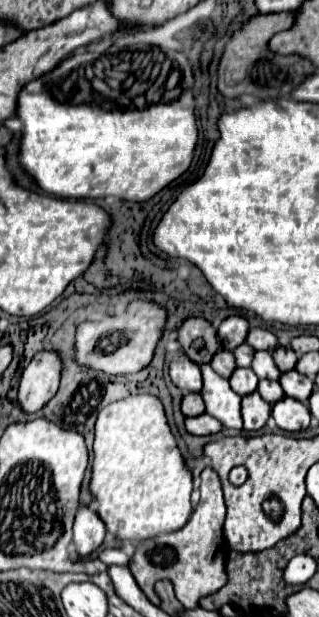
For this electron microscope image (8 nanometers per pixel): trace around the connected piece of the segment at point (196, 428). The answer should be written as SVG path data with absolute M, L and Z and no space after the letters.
M199 414L199 416L191 416L191 418L185 418L185 430L189 434L199 434L199 436L205 436L205 434L215 434L221 430L221 424L209 416L209 414Z

